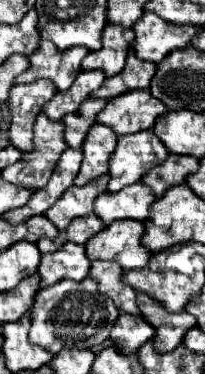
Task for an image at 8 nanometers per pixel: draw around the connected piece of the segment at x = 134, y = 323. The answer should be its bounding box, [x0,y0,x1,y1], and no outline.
[110,313,154,355]

